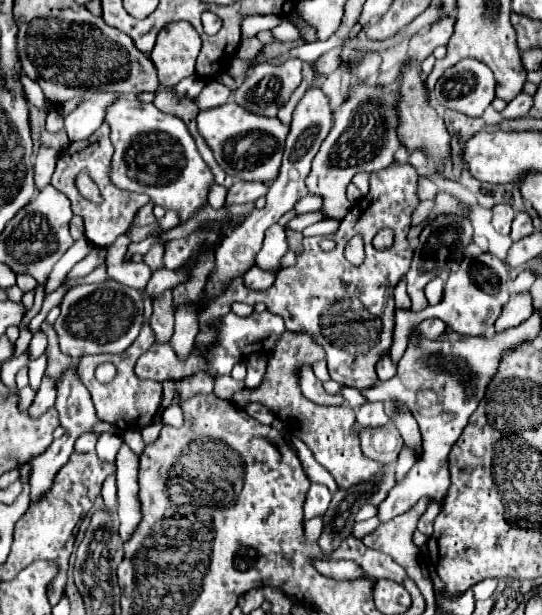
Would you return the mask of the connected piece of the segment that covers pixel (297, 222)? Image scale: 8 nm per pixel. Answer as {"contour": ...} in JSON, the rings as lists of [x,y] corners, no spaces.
{"contour":[[[309,212],[309,214],[299,214],[299,216],[295,216],[287,226],[301,232],[303,228],[307,228],[307,226],[311,226],[311,224],[315,224],[315,222],[321,222],[321,220],[325,220],[325,216],[321,216],[321,212]]]}

